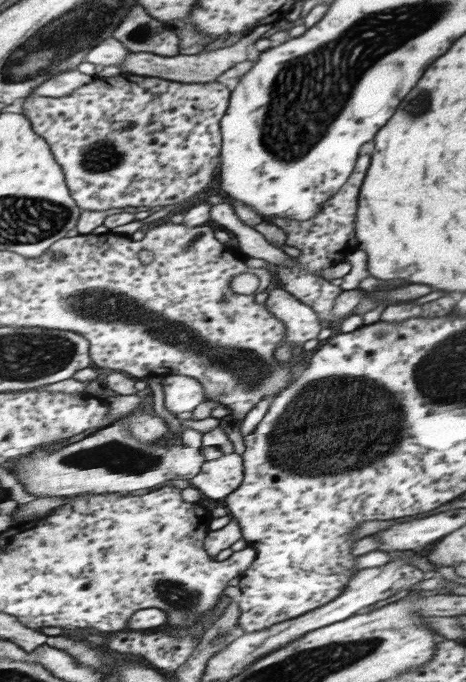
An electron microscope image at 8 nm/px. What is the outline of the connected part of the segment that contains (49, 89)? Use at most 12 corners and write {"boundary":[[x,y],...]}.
{"boundary":[[77,69],[52,74],[33,94],[69,96],[95,76]]}

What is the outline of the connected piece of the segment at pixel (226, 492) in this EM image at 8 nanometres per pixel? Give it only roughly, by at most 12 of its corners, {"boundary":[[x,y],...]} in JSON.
{"boundary":[[234,451],[206,462],[189,482],[207,499],[226,499],[244,481]]}

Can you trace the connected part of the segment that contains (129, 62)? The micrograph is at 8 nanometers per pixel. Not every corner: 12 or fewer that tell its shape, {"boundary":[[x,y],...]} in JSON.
{"boundary":[[273,24],[231,48],[163,58],[131,52],[122,73],[209,83],[247,60],[247,48]]}

